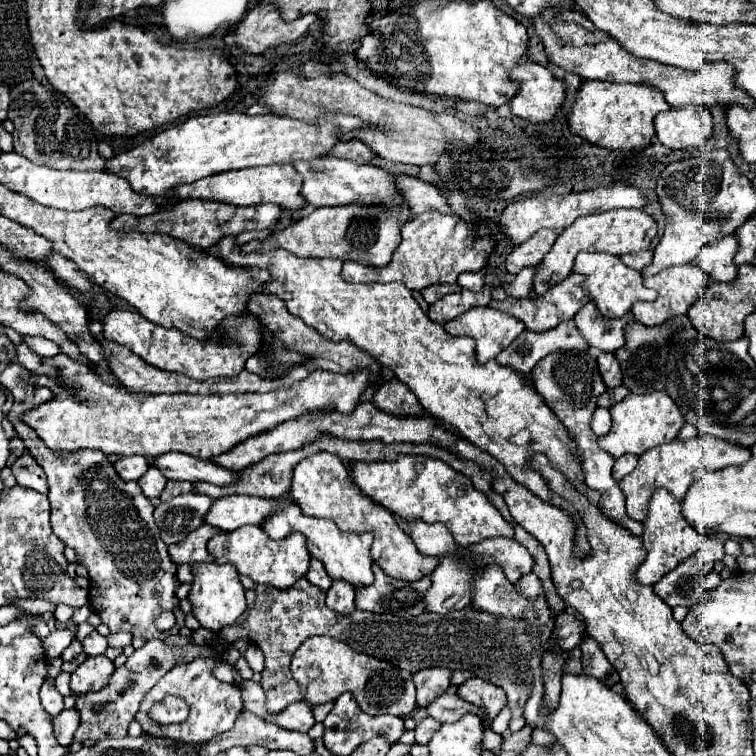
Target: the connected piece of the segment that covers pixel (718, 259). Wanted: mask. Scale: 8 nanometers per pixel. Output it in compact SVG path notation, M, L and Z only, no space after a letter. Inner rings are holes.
M727 235L719 241L707 243L701 253L693 259L693 265L697 265L707 277L715 281L729 283L737 277L737 265L733 261L735 253L739 251L739 241L735 241L735 235Z

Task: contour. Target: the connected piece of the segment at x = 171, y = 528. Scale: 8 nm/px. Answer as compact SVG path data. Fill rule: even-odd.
M187 493L177 495L167 503L155 507L155 523L161 529L161 539L171 545L183 541L187 533L203 525L203 517L209 511L213 499L207 495Z

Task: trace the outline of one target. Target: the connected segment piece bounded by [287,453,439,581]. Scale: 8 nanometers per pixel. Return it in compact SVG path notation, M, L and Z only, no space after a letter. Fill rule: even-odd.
M315 453L303 459L293 471L293 487L287 493L287 497L301 507L303 515L331 519L341 531L371 531L375 535L371 545L371 557L389 577L417 581L419 577L431 575L433 569L439 565L437 557L423 557L423 553L415 549L415 543L411 541L411 537L407 537L393 513L389 513L383 505L363 495L363 491L357 485L353 487L353 481L337 455Z

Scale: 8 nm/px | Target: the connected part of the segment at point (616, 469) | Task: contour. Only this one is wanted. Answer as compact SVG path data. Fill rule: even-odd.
M621 455L619 459L615 459L613 465L613 479L621 481L625 475L629 475L637 465L637 455Z

